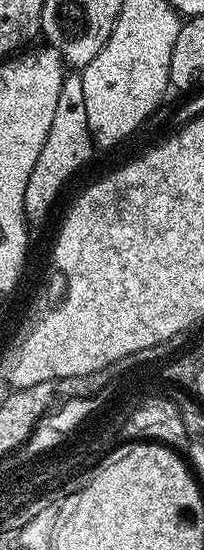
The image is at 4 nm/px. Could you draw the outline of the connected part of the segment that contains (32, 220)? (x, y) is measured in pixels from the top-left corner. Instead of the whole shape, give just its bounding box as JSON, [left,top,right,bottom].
[25,74,93,225]

